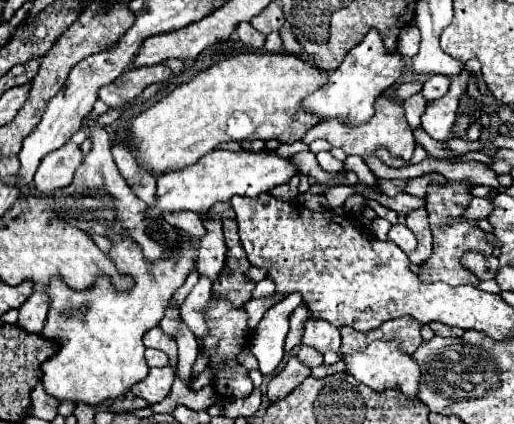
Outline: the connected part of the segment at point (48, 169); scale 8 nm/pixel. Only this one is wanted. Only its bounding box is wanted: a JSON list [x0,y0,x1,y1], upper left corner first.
[34,141,84,193]

